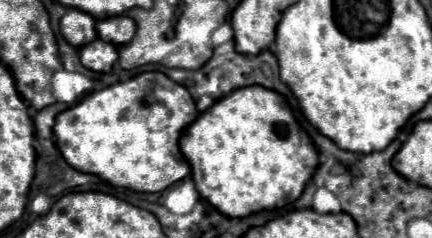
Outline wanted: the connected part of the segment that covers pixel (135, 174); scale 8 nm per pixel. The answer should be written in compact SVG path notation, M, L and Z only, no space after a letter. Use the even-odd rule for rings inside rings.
M143 72L127 82L117 82L91 92L73 108L61 112L55 118L55 142L67 164L79 172L95 174L113 186L131 188L135 192L161 192L191 174L191 168L179 150L179 136L197 116L199 110L185 86L169 80L161 72Z

